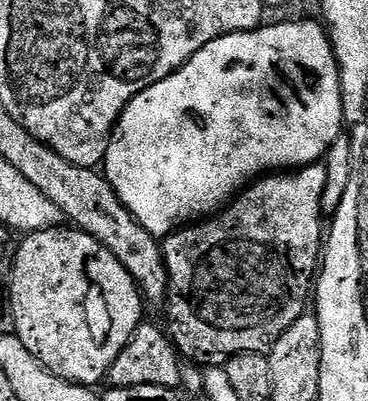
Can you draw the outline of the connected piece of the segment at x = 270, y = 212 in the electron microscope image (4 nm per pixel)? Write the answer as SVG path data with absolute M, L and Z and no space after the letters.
M323 164L306 166L283 176L264 176L251 183L231 205L215 216L177 229L163 239L162 249L164 262L168 266L170 299L172 298L172 318L180 329L178 336L176 335L176 342L180 352L196 366L200 368L223 366L236 354L246 352L268 354L272 346L278 344L282 332L286 332L286 328L290 328L290 324L294 324L294 320L298 320L309 309L310 299L314 294L314 283L318 278L318 267L322 262L322 239L326 234L326 222L323 222L325 219L322 217L322 192L325 188L326 168Z

